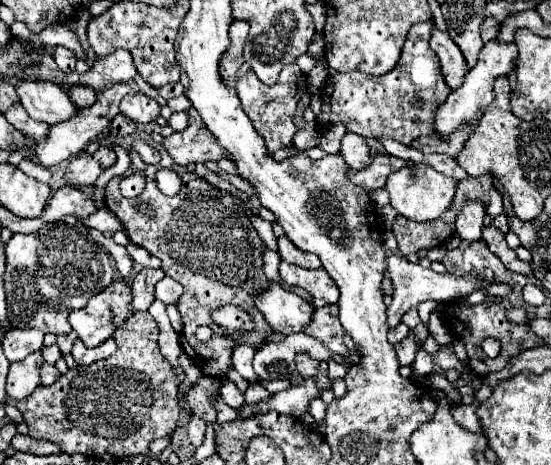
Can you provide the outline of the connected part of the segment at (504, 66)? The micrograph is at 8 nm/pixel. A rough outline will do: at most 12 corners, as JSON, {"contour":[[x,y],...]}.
{"contour":[[488,41],[476,67],[436,111],[436,133],[448,139],[482,117],[494,79],[516,67],[518,49]]}

